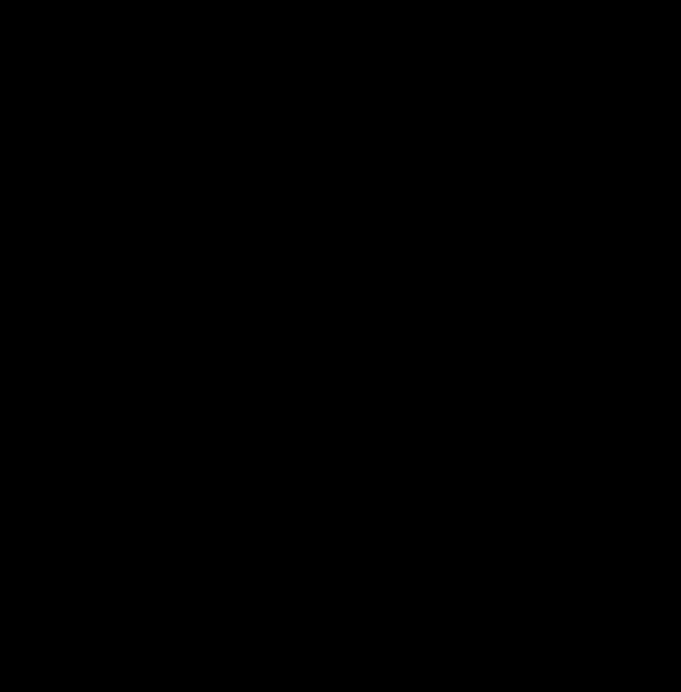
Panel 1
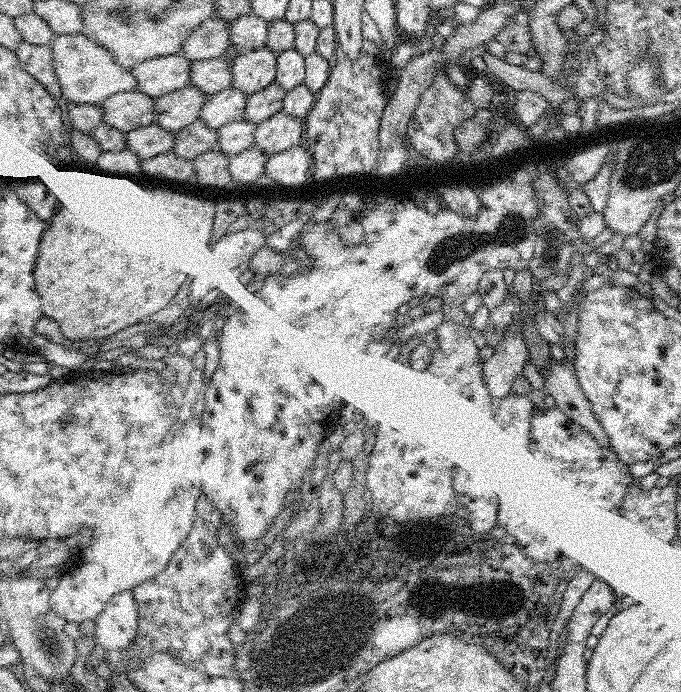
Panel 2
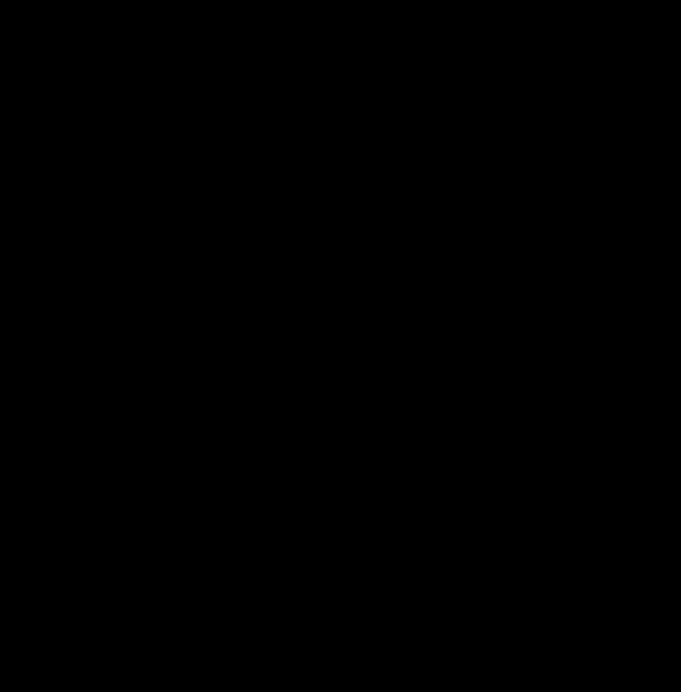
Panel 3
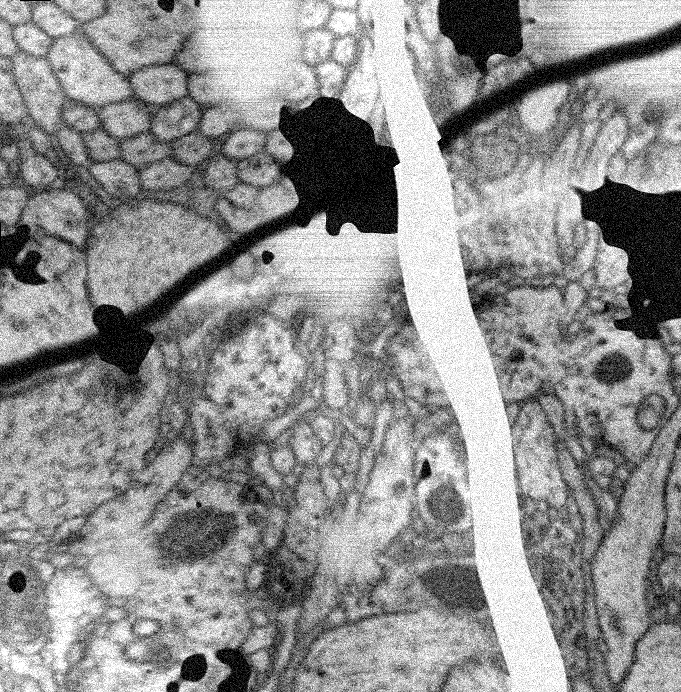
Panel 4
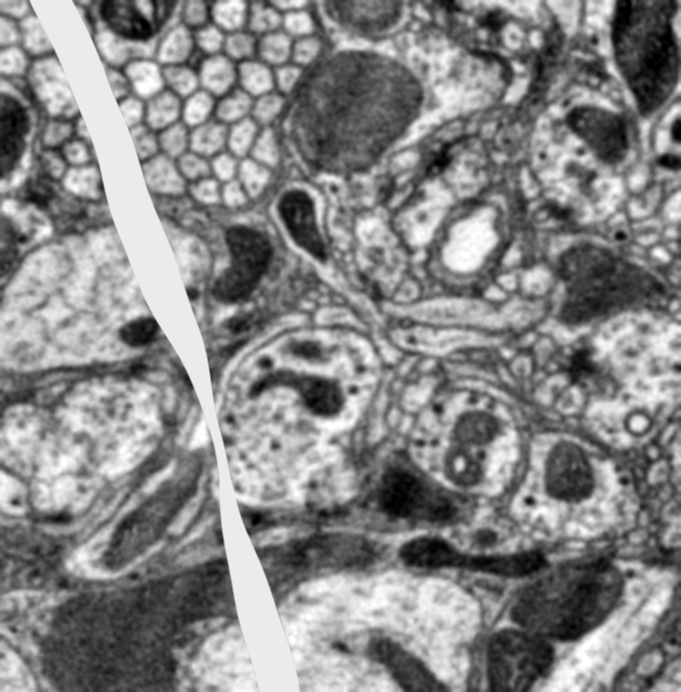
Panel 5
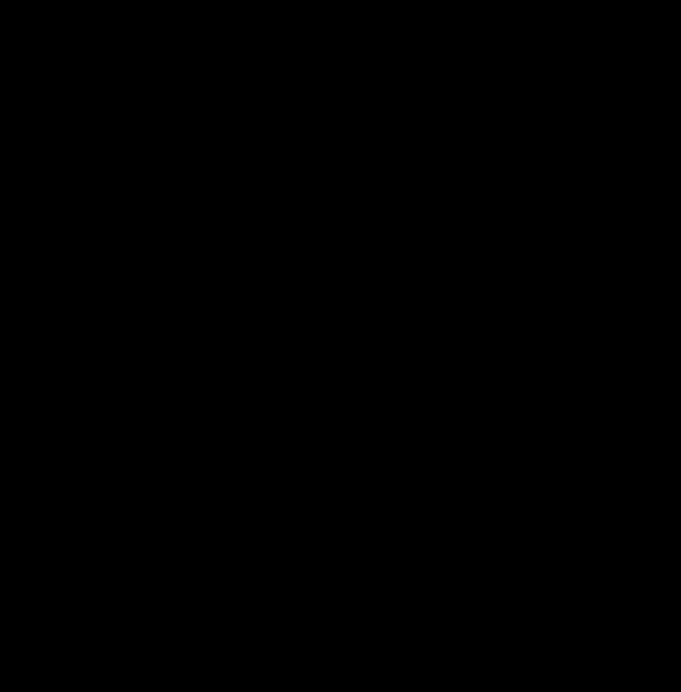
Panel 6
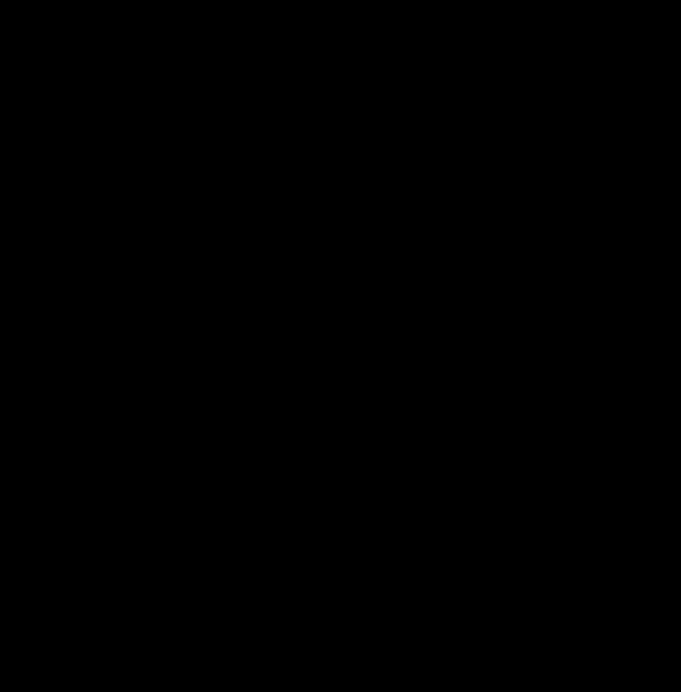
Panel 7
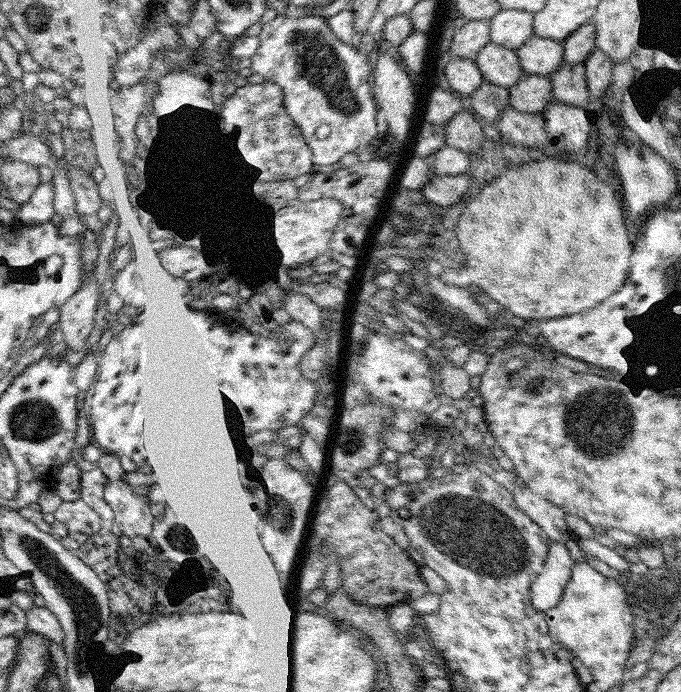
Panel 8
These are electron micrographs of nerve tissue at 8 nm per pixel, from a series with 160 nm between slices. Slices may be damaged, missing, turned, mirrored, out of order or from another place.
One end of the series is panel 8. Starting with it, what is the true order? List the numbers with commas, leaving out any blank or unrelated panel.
8, 4, 2, 5

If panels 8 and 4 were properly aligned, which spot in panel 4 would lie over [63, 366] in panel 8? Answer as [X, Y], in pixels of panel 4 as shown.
[600, 320]

